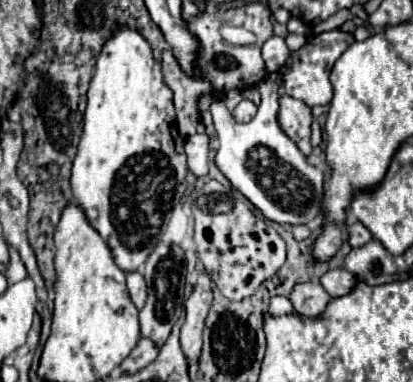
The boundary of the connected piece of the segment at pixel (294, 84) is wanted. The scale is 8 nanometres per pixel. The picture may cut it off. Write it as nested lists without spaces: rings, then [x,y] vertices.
[[[341,29],[309,37],[307,43],[299,51],[290,53],[285,65],[278,70],[277,73],[282,75],[280,95],[289,95],[289,97],[295,97],[299,101],[305,101],[305,105],[309,105],[309,107],[329,105],[331,97],[333,97],[333,89],[331,89],[331,83],[329,83],[329,73],[331,73],[335,61],[341,57],[341,53],[345,53],[345,49],[353,41],[355,41],[353,35],[345,33]]]

